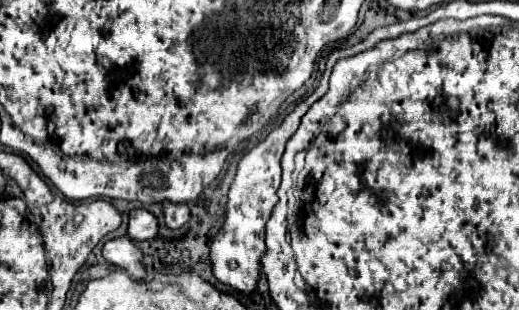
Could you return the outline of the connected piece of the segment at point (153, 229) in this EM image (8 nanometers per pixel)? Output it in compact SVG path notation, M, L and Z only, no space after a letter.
M145 209L131 211L127 235L133 241L149 241L149 239L155 239L157 237L157 231L159 231L159 223L157 223L157 219L155 219L153 213L149 213Z

